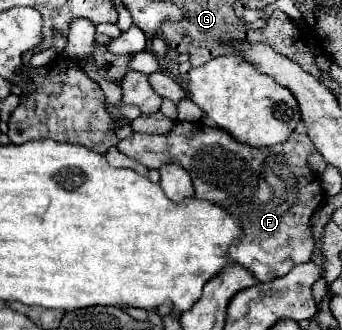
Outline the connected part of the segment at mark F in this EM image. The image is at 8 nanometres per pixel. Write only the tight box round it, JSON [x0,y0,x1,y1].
[118,120,324,282]

